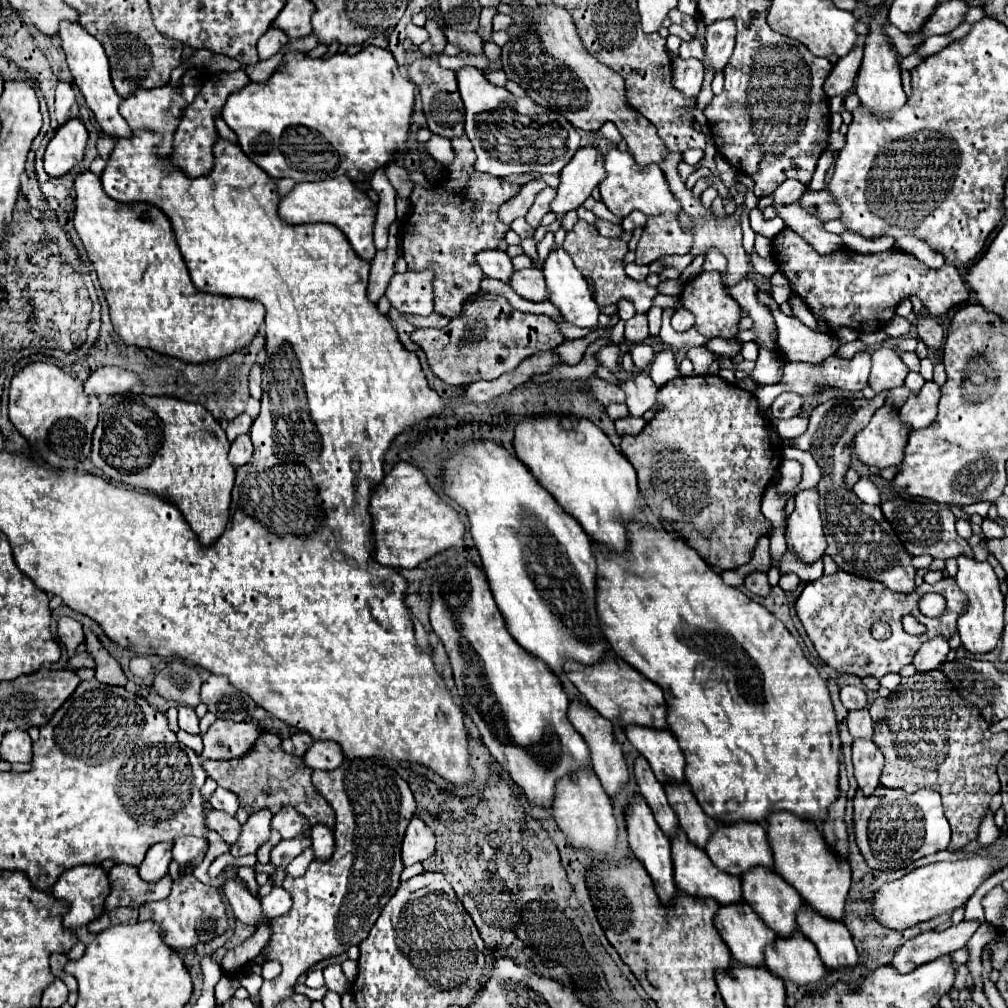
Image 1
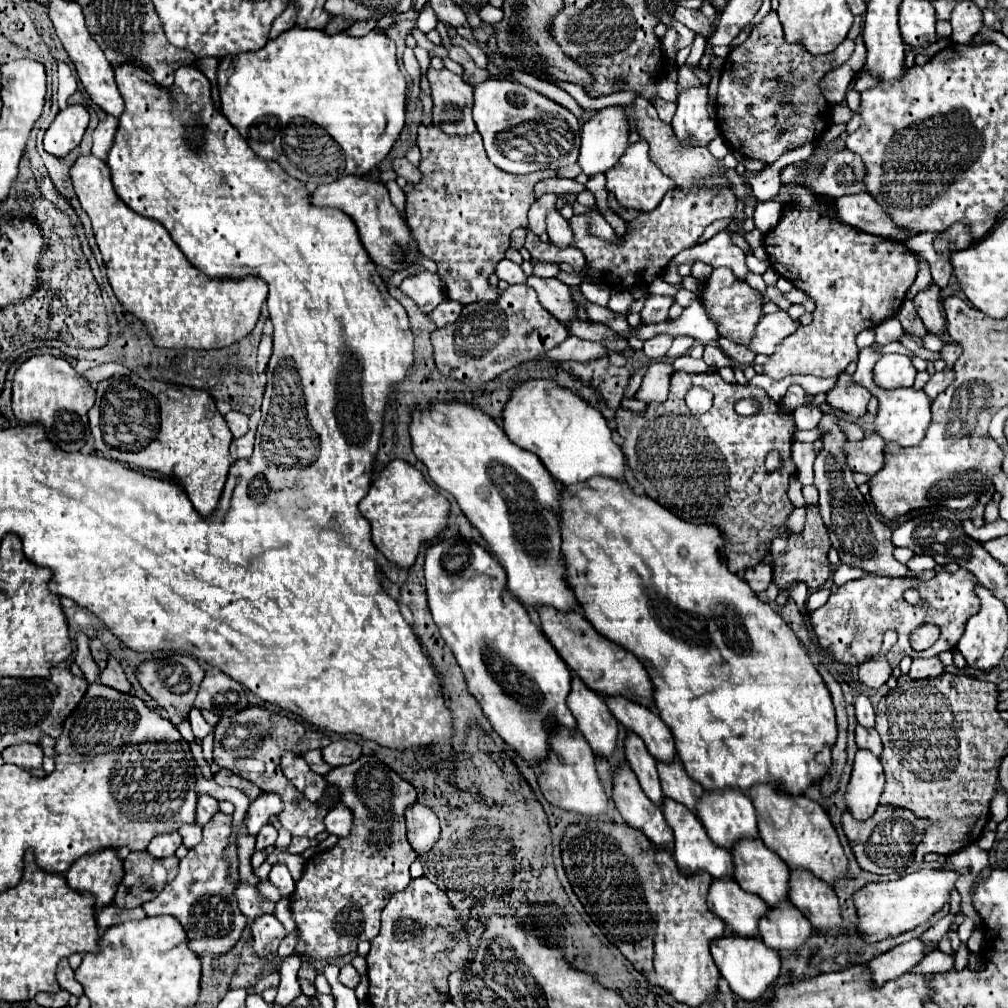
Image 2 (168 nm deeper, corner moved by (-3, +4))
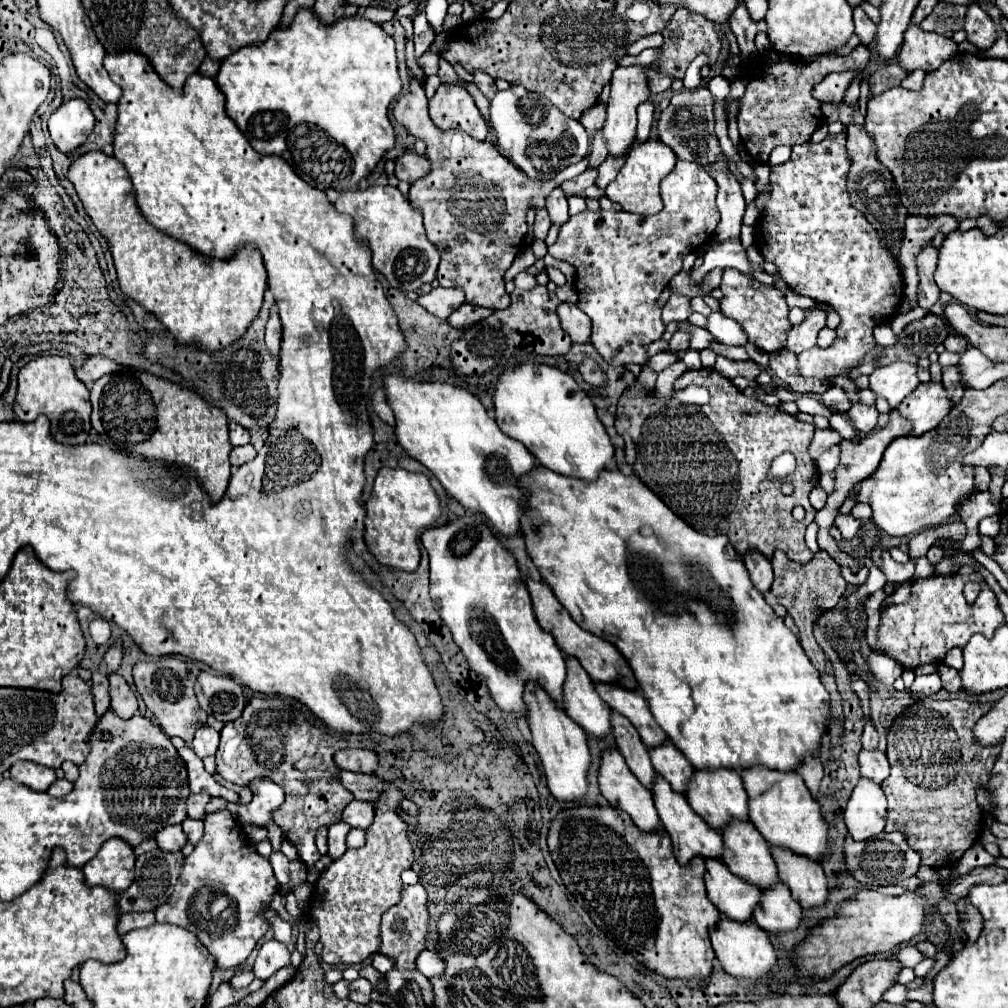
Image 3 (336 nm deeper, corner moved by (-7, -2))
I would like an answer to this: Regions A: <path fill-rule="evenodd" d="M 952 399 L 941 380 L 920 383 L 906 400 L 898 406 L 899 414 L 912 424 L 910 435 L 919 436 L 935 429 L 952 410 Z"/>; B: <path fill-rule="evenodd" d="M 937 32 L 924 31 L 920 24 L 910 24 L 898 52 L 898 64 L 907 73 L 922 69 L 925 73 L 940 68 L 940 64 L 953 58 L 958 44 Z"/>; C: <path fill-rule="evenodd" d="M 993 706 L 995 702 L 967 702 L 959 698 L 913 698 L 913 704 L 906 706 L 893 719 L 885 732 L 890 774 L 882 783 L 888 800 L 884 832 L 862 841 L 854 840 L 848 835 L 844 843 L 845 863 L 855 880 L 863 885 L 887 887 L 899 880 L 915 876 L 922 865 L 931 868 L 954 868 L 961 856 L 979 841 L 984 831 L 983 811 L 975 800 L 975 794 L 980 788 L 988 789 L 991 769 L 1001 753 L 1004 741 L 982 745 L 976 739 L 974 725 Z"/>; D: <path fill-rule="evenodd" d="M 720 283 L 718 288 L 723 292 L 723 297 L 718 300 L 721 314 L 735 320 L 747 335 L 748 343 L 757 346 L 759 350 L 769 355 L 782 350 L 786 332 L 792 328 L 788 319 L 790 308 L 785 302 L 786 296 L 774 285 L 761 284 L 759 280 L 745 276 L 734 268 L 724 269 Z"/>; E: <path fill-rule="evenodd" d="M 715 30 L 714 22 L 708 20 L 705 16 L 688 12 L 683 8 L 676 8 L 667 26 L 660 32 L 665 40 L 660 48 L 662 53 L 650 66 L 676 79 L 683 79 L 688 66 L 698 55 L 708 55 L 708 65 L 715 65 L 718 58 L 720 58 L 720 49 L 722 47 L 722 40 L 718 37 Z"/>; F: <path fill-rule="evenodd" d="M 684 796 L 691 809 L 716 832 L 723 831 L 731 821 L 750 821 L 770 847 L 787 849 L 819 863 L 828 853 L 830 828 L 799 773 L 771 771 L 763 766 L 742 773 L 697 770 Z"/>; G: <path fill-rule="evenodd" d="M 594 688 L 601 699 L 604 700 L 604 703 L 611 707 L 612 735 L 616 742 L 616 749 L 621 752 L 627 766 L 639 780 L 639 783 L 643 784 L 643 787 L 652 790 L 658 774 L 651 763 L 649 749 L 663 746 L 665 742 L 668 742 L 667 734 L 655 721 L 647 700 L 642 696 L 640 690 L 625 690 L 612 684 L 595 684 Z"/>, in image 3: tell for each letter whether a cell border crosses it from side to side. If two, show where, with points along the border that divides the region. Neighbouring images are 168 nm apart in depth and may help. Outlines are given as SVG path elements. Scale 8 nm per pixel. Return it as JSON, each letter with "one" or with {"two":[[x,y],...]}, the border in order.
{"A":"one","B":"one","C":{"two":[[884,831],[899,830],[906,837],[907,842],[918,852],[921,865]]},"D":"one","E":"one","F":{"two":[[740,773],[747,796],[749,820]]},"G":{"two":[[612,712],[617,711],[620,713],[634,727],[642,743],[648,749]]}}

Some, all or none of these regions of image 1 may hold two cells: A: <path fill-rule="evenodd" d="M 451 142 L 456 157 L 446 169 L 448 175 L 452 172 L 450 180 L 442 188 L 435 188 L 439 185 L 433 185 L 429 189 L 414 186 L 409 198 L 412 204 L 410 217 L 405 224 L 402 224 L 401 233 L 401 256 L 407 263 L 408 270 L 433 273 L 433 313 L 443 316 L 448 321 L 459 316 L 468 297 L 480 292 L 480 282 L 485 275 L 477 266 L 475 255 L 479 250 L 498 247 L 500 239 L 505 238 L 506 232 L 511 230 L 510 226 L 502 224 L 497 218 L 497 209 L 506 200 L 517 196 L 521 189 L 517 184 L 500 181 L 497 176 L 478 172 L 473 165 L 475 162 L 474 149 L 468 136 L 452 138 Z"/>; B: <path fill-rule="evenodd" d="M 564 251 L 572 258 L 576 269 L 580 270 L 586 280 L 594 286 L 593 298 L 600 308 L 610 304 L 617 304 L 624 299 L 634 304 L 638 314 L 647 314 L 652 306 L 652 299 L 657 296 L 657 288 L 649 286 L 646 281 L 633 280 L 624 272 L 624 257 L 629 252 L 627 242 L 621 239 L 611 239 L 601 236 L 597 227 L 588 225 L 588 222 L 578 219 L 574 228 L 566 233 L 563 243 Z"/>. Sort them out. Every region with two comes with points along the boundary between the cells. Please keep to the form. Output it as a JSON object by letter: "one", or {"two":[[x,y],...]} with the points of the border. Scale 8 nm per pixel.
{"A":"one","B":"one"}

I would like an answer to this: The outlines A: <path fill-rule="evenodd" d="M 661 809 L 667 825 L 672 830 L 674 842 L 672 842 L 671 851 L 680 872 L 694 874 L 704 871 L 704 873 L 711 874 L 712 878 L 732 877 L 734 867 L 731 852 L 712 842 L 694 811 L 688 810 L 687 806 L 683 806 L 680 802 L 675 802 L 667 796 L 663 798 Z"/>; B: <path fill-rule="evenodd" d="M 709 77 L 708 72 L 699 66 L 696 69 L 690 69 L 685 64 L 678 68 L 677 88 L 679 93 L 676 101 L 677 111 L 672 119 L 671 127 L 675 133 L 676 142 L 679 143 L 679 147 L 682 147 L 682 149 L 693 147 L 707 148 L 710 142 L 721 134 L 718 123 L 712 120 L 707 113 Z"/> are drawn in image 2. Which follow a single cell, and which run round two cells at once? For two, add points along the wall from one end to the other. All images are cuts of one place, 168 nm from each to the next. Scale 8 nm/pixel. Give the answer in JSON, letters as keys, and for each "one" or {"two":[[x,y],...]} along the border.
{"A":"one","B":{"two":[[706,87],[700,84],[686,87],[679,92]]}}

